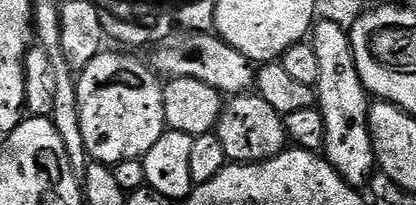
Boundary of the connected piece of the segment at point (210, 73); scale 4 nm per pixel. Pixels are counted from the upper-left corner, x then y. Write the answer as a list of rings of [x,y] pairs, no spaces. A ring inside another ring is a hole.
[[[207,32],[188,34],[180,38],[177,44],[162,45],[153,54],[152,60],[151,63],[157,73],[168,78],[198,78],[198,82],[214,86],[214,90],[228,98],[251,93],[256,82],[257,69],[253,61],[245,58],[238,50],[234,50],[234,46],[221,40],[219,35]]]

